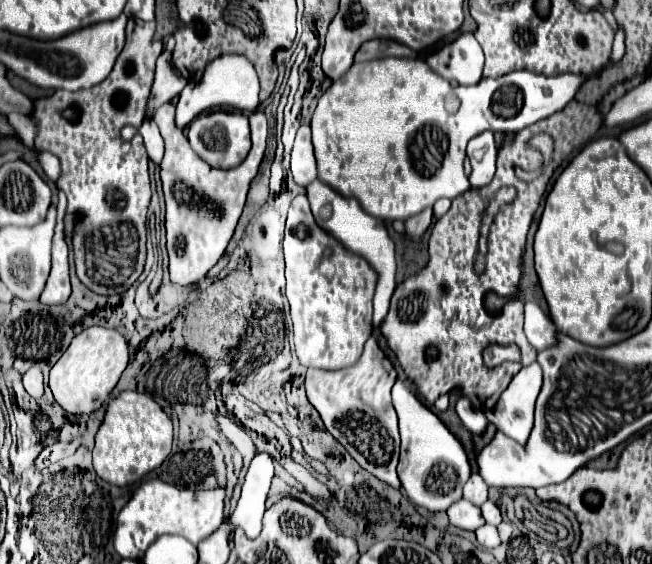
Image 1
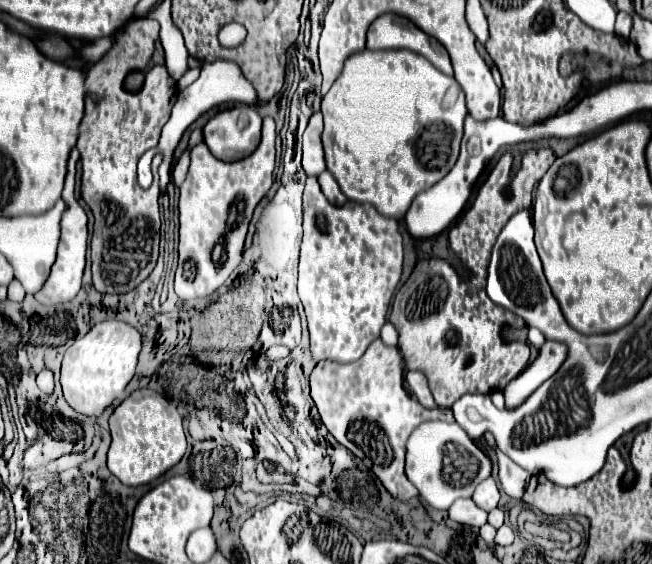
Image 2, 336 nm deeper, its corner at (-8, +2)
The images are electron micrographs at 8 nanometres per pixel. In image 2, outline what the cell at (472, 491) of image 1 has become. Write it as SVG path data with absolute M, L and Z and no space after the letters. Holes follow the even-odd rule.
M487 478L487 480L483 480L483 482L477 486L477 490L475 490L475 494L473 494L473 502L475 502L479 508L487 510L487 512L497 506L497 502L499 502L499 490L497 490L497 484L495 484L493 478Z

